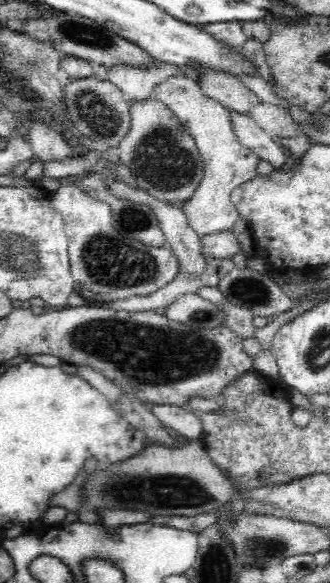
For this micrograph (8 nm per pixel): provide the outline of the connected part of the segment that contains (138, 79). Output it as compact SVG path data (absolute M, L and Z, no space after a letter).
M164 61L144 69L144 67L127 67L115 65L108 68L108 79L123 92L123 97L128 103L145 101L152 96L153 88L171 76L185 76L180 67L169 65Z

